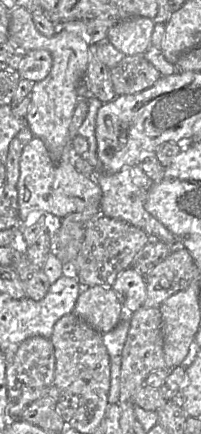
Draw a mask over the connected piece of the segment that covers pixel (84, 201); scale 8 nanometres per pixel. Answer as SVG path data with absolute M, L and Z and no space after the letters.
M35 136L24 147L17 182L20 222L24 222L33 211L44 211L62 219L71 213L84 211L90 204L100 203L100 185L97 179L87 178L75 169L73 157L76 155L72 144L68 143L60 160L54 160L43 141Z

